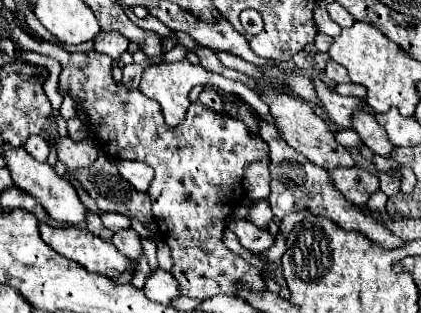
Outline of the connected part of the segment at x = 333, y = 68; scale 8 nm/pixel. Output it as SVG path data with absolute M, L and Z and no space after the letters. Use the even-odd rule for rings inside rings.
M329 61L325 65L325 75L329 81L333 83L349 83L349 77L347 77L347 69L335 61Z

